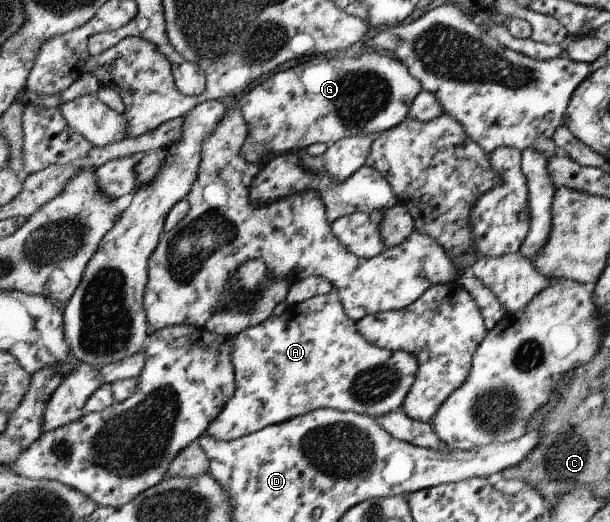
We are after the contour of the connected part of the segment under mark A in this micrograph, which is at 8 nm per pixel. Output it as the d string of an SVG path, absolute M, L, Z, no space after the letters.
M334 290L325 295L317 295L309 298L308 301L301 302L300 305L286 307L285 311L275 317L271 314L264 322L261 322L255 327L247 328L232 338L232 366L235 368L236 391L223 407L221 414L207 427L204 431L204 436L215 439L217 441L231 441L240 437L245 437L250 433L256 433L267 426L272 426L284 421L289 421L291 418L309 413L316 409L334 409L337 411L352 411L361 415L370 415L371 417L379 417L388 413L393 413L400 409L415 381L416 371L419 369L416 359L413 354L408 354L404 351L391 351L381 349L367 342L356 330L356 324L348 318L347 312L344 311L343 304L340 302L339 296Z

